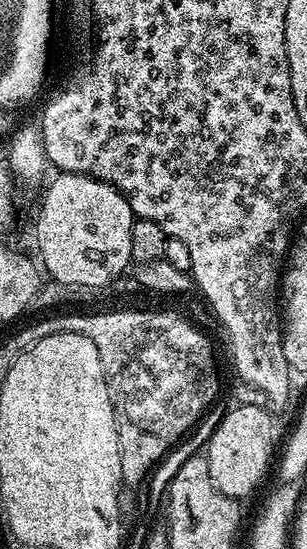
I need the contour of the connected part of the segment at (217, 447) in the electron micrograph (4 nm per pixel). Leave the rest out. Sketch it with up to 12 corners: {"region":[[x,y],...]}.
{"region":[[238,404],[204,455],[212,482],[243,498],[271,471],[274,416]]}

